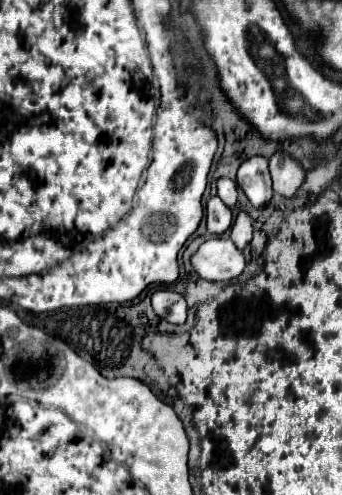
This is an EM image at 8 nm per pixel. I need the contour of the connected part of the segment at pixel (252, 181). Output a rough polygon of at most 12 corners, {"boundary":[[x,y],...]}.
{"boundary":[[267,159],[243,161],[237,185],[257,209],[273,197]]}

